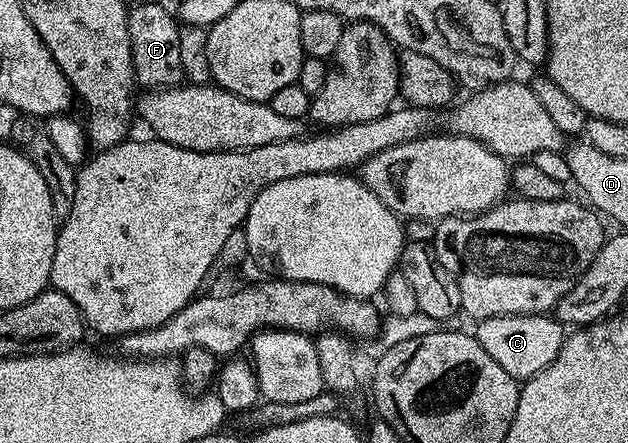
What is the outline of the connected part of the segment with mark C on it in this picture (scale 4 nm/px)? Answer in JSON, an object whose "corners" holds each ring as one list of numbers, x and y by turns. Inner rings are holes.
{"corners":[[550,314,541,315,502,315,478,320,477,329,474,328,475,339,517,381,532,379,541,369,545,369,557,357,563,348,565,338,564,324]]}

